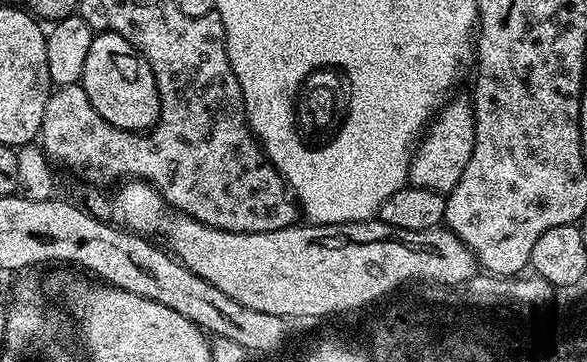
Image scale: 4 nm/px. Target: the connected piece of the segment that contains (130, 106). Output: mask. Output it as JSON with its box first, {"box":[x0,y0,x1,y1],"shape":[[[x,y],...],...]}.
{"box":[78,31,160,133],"shape":[[[113,31],[93,34],[78,86],[98,109],[98,117],[123,131],[147,133],[160,118],[160,94],[150,65],[133,43]]]}

